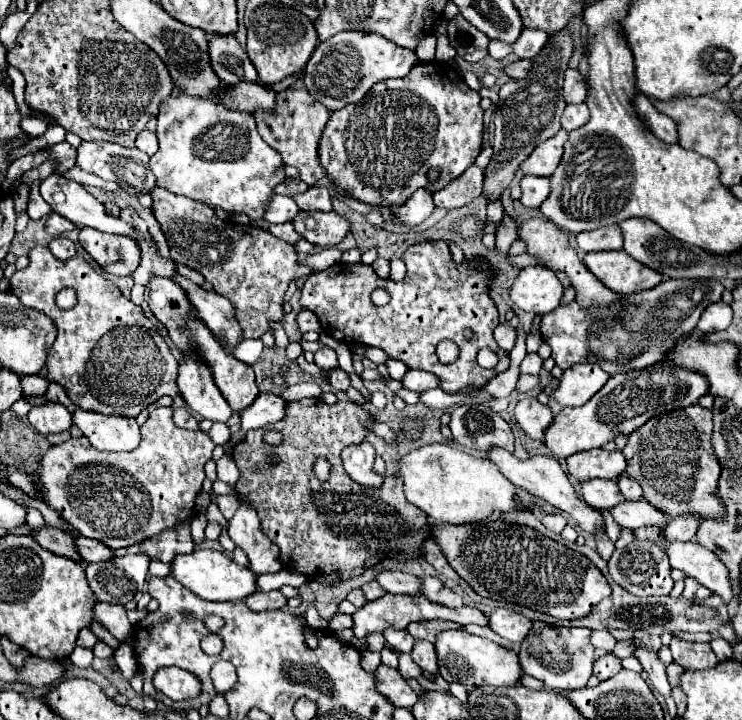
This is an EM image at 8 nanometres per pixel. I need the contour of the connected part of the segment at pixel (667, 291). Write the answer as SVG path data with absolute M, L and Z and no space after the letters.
M665 279L655 289L631 293L623 297L619 303L613 305L593 305L591 309L581 309L577 301L571 301L569 305L559 305L553 313L541 317L541 335L543 341L553 349L555 363L565 371L573 367L575 363L597 363L603 371L609 375L631 371L631 369L643 369L659 359L665 359L665 353L673 349L675 341L693 335L695 325L703 313L703 309L709 303L715 303L721 299L723 285L717 279Z

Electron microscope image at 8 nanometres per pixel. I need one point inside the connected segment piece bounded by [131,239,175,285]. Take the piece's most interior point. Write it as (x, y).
(152, 264)

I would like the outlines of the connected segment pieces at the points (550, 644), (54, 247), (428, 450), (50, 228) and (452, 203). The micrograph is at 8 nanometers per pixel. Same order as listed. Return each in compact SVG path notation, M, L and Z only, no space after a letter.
M533 623L531 635L521 643L519 663L527 675L533 675L549 689L573 691L587 685L593 675L593 645L589 643L591 629L583 627L551 627L547 623Z
M55 237L51 243L49 243L49 249L51 253L57 257L57 259L71 259L75 257L75 245L71 239L67 237Z
M431 443L431 445L423 445L419 449L409 451L407 455L399 459L397 475L403 479L407 501L417 505L421 511L425 511L427 517L435 523L463 525L471 521L473 523L483 521L487 515L507 515L515 507L523 507L523 509L533 507L533 495L529 495L525 489L515 487L509 479L505 479L503 473L497 469L497 465L493 465L493 461L473 455L465 449L453 447L449 443Z
M51 213L49 215L49 219L47 219L47 233L51 233L51 235L63 235L63 233L67 233L67 231L73 231L73 229L77 229L77 225L73 225L69 219L65 219L65 217L61 217L59 213Z
M471 165L461 177L453 179L449 185L437 191L433 195L433 201L437 207L443 209L459 209L481 195L481 185L483 185L483 169Z

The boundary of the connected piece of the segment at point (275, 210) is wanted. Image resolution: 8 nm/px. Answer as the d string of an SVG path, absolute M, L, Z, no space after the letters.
M273 195L273 201L269 201L269 209L265 209L265 221L267 223L285 223L291 221L299 213L297 203L287 195Z

